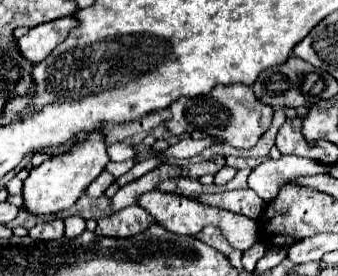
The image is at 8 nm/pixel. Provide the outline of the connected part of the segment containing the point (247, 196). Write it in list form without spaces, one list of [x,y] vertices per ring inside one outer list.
[[[239,189],[239,191],[225,191],[225,193],[201,193],[195,199],[199,199],[205,205],[213,205],[213,207],[221,207],[233,213],[241,213],[247,215],[251,219],[259,217],[265,201],[259,199],[259,195],[255,195],[251,189]]]

